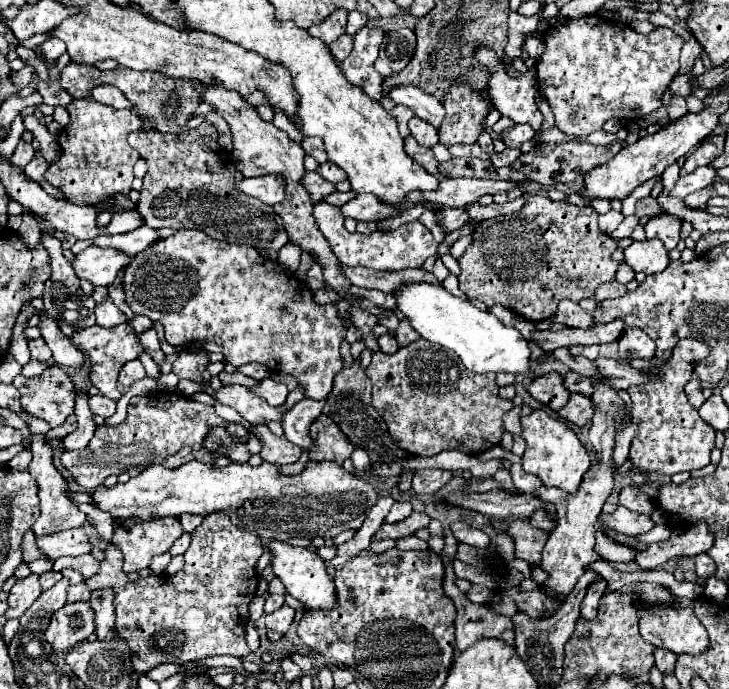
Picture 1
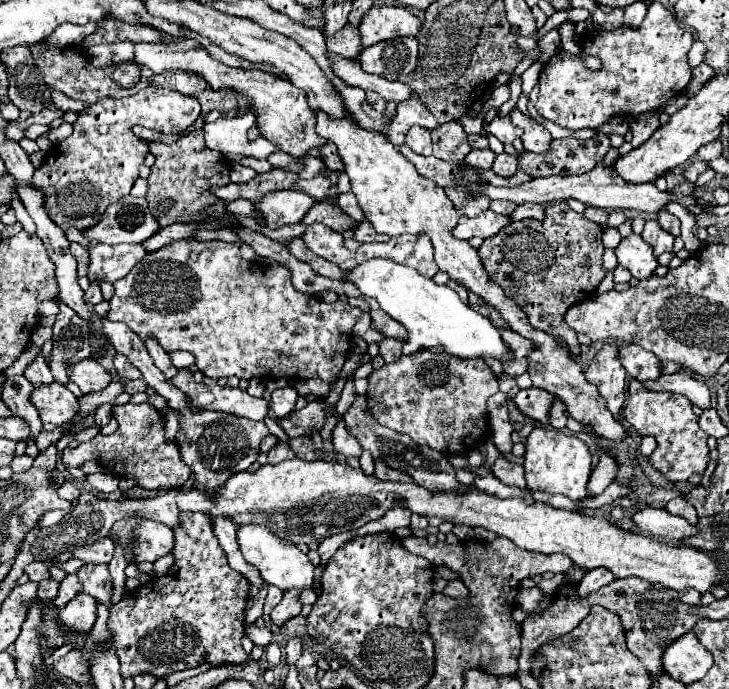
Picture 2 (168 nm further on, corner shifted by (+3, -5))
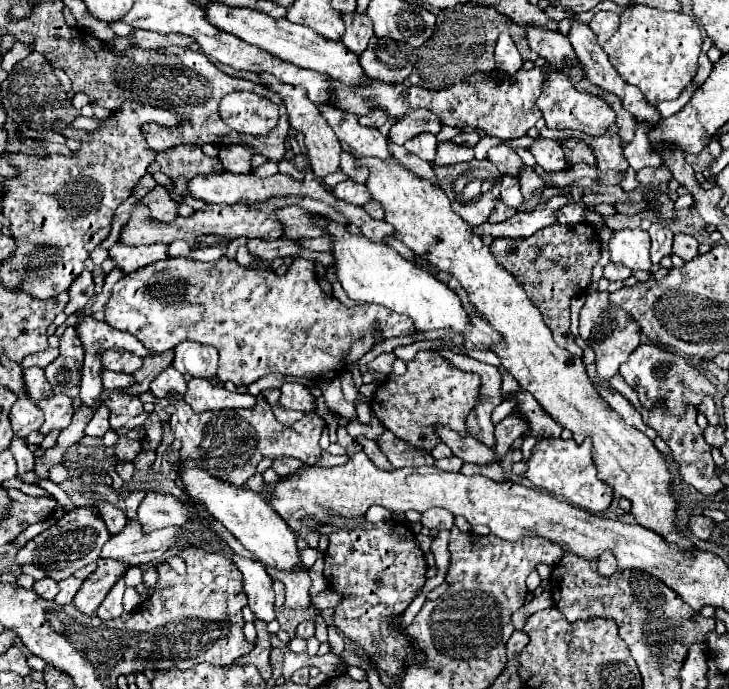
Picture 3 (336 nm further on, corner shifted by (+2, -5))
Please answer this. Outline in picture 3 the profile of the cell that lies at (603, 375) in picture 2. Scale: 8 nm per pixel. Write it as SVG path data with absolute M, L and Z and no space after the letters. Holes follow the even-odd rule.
M592 289L590 293L586 293L586 303L580 311L580 337L596 353L596 373L598 373L598 379L604 383L608 383L618 373L618 367L640 345L638 325L622 309L610 305L608 295L610 295L608 291Z

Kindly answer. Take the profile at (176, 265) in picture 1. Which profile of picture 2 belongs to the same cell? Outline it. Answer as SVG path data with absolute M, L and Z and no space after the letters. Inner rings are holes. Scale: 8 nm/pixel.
M175 241L159 251L147 253L127 277L115 281L115 293L109 299L109 321L123 321L141 339L155 337L169 353L185 349L197 357L197 369L211 379L239 377L239 379L319 377L335 381L339 375L351 341L351 329L363 315L359 307L347 301L325 303L315 295L299 293L291 283L291 271L283 265L269 267L245 261L239 253L241 243L225 241Z

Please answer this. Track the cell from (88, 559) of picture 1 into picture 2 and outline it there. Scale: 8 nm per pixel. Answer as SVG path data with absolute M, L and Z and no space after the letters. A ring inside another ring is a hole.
M83 565L79 569L77 577L79 577L85 593L93 595L107 609L109 609L109 605L113 605L113 601L111 601L113 581L111 581L107 565Z

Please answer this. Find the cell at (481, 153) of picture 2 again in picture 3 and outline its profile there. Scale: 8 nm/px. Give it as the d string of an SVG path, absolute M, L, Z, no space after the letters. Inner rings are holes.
M496 145L496 147L492 147L492 149L488 151L486 159L488 159L492 165L496 165L500 173L518 175L518 171L520 171L520 167L522 167L520 157L518 157L512 149L508 149L506 145Z

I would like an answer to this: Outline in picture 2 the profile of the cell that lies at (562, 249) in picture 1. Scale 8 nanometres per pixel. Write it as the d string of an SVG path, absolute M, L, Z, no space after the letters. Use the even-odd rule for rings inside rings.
M553 203L547 207L547 215L543 221L535 219L515 221L513 225L501 229L497 237L485 239L483 245L479 247L479 255L483 259L487 273L497 281L497 285L501 285L501 289L505 289L505 293L509 293L509 297L513 297L513 301L517 301L517 305L521 305L527 311L531 325L553 337L559 337L569 347L575 359L581 355L581 345L577 341L577 333L565 323L563 317L571 305L589 299L597 289L597 285L601 283L601 279L605 277L601 269L601 257L605 251L601 235L603 229L597 223L575 213L567 203ZM583 263L589 263L591 267L583 269Z

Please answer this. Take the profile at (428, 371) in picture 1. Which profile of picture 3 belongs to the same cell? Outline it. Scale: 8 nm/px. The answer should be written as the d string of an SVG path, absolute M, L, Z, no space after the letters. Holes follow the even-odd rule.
M418 351L408 363L404 375L392 375L378 385L370 407L380 423L390 429L396 437L408 441L414 447L432 451L440 437L436 427L450 427L458 435L466 437L466 417L478 405L480 399L480 377L476 373L464 373L444 361L438 353Z

